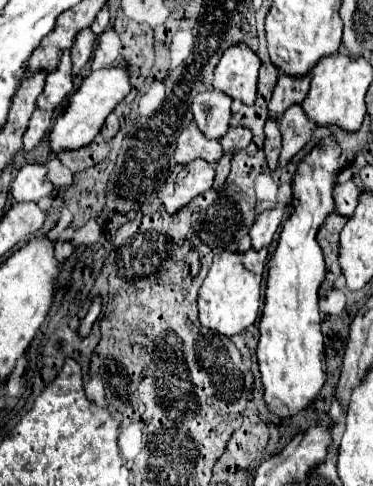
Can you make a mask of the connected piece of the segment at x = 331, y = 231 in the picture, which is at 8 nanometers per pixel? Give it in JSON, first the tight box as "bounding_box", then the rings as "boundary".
{"bounding_box":[317,214,349,298],"boundary":[[[331,214],[331,216],[327,216],[327,220],[323,222],[323,226],[317,232],[317,242],[323,248],[325,264],[327,264],[327,278],[325,278],[325,282],[321,284],[321,290],[319,290],[321,298],[325,298],[325,294],[335,286],[337,278],[341,276],[341,268],[339,268],[339,262],[337,262],[339,232],[343,230],[347,220],[349,218],[341,216],[341,214]]]}

